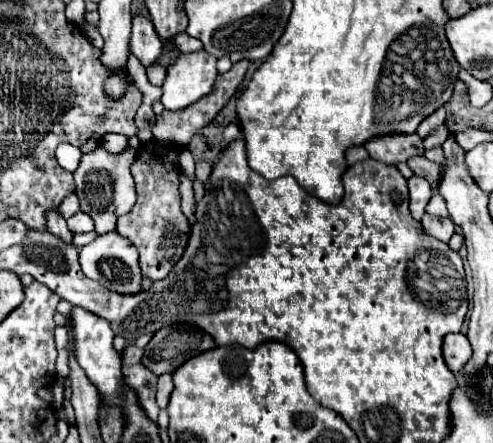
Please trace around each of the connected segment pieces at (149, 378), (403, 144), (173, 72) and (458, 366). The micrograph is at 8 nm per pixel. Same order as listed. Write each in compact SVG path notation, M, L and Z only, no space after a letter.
M124 350L122 352L122 370L128 378L128 384L138 392L140 404L146 414L156 420L158 418L158 404L156 404L156 376L140 364L140 350Z
M386 134L386 138L370 138L366 140L366 150L374 160L384 164L406 162L410 156L422 154L422 138L418 134Z
M208 52L182 54L174 66L168 68L166 80L162 84L162 104L166 110L182 110L206 94L210 94L212 84L218 76L216 58Z
M458 332L458 334L448 334L448 336L444 338L442 354L444 354L446 366L448 366L454 374L460 374L462 368L466 366L468 358L472 356L472 348L470 348L468 338Z

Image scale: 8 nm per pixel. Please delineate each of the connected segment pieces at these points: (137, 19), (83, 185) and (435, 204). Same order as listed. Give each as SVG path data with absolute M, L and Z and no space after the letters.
M136 14L132 18L132 36L130 36L130 52L148 68L162 54L162 40L158 38L152 22Z
M126 146L120 154L112 154L104 148L96 148L82 156L78 168L74 170L74 182L76 182L76 194L80 198L80 210L90 214L90 218L96 224L98 234L112 232L116 228L116 220L122 214L128 214L136 202L136 190L134 180L130 174L130 166L134 164L138 148Z
M432 196L432 200L430 200L428 206L426 206L426 212L428 212L428 214L434 214L434 216L438 216L438 218L448 216L446 202L444 202L440 196Z

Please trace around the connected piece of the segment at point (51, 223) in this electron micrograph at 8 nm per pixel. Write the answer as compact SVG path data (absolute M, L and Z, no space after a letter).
M54 210L46 212L46 218L48 218L48 230L52 234L58 234L58 238L62 238L62 242L70 242L72 244L72 232L66 228L66 220Z

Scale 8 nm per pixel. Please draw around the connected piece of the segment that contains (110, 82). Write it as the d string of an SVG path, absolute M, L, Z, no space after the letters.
M108 78L106 80L106 92L108 92L108 96L118 98L118 96L124 94L124 90L126 90L126 84L120 78Z

